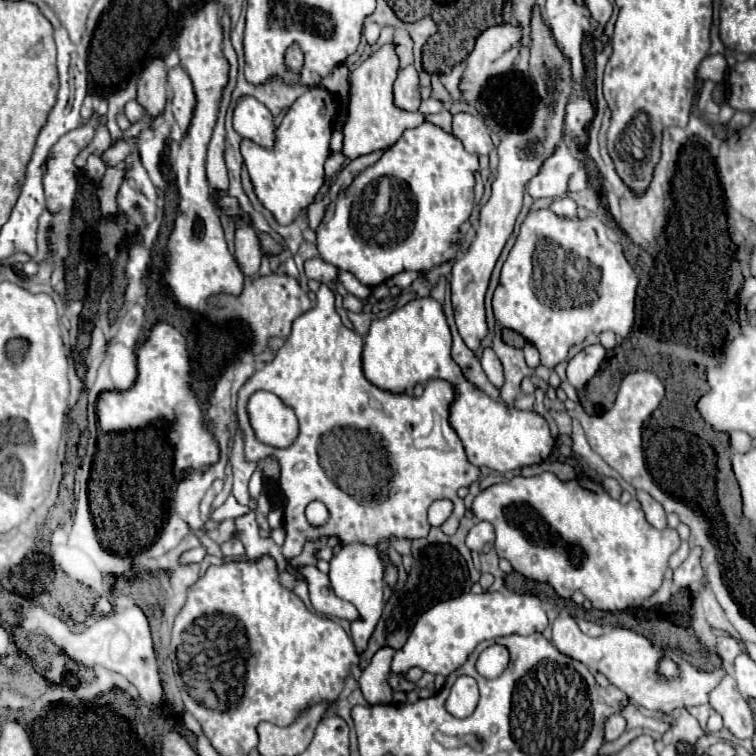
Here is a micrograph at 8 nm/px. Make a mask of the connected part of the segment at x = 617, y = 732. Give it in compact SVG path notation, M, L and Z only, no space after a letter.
M621 714L609 716L605 722L605 740L611 742L611 740L619 738L623 734L623 730L625 730L625 718Z

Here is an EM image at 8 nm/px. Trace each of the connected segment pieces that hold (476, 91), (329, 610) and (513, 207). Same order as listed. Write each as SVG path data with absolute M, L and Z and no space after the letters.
M503 22L503 24L487 28L477 38L473 52L467 58L467 70L465 70L463 80L461 80L461 92L463 92L465 100L477 100L477 96L481 94L481 88L489 82L491 76L505 74L511 70L511 66L519 54L519 48L521 48L521 36L523 36L523 32L521 32L521 26L517 22Z
M305 566L301 568L301 574L309 586L309 598L313 608L319 614L327 614L327 616L337 616L337 618L345 618L349 622L357 620L357 608L335 596L331 584L329 584L329 576L319 572L315 566Z
M539 12L533 14L533 46L531 46L531 78L535 80L535 88L539 94L539 104L533 114L533 124L527 132L511 132L505 136L499 144L499 168L497 176L493 180L493 192L489 202L483 206L479 216L479 228L477 236L471 244L471 248L455 260L451 268L451 304L455 312L457 330L463 338L463 342L469 348L479 348L481 340L487 336L487 318L485 318L485 294L489 288L491 272L495 268L495 262L499 260L499 254L507 242L507 238L513 232L517 214L521 212L523 204L523 192L525 184L537 174L539 166L547 156L553 154L553 148L559 144L563 134L563 116L565 116L565 104L571 96L571 80L569 80L569 64L565 64L565 58L561 56L559 48L553 44L553 36L549 28L543 24Z

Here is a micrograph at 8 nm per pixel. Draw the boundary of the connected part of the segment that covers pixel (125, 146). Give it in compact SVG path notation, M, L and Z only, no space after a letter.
M125 140L125 142L117 142L115 146L111 146L103 156L101 156L101 160L103 162L107 162L107 164L111 164L111 166L119 166L119 164L123 164L123 160L131 154L135 150L135 140Z

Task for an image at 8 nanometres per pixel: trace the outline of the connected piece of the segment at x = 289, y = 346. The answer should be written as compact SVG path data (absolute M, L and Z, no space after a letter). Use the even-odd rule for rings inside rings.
M333 282L321 284L317 292L317 304L309 312L301 314L293 322L293 332L283 344L283 348L277 352L275 360L265 364L261 370L257 370L237 392L237 426L241 426L243 440L245 440L245 460L247 462L259 462L267 456L275 456L281 466L281 490L287 498L287 506L283 512L285 520L285 544L283 544L283 556L293 558L303 552L303 546L309 540L319 538L337 538L341 544L367 544L377 548L379 544L387 544L391 538L425 538L429 534L429 522L427 522L427 508L433 500L449 498L453 502L454 509L449 519L441 526L447 535L454 534L459 526L459 520L465 514L464 501L457 496L457 490L461 486L469 486L479 480L479 468L473 466L463 446L459 446L459 436L449 426L449 404L455 396L453 388L444 380L431 380L424 386L421 398L413 398L409 394L391 394L385 390L375 388L367 382L361 370L361 350L363 350L363 338L341 324L339 314L335 312L335 290ZM255 390L269 390L277 394L285 404L289 404L297 418L299 418L299 436L297 440L285 448L275 450L255 440L253 430L249 428L249 418L245 412L245 400ZM311 500L321 500L331 516L329 522L321 528L309 528L309 522L305 520L305 506Z

